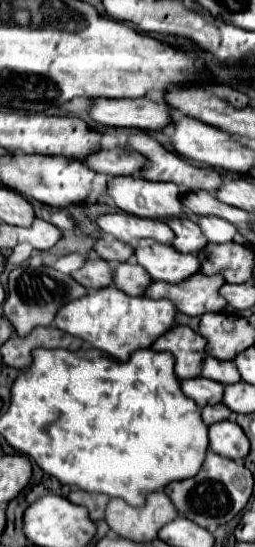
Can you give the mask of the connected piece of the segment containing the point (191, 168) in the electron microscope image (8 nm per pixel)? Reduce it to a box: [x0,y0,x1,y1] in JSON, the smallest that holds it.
[129,132,223,194]

